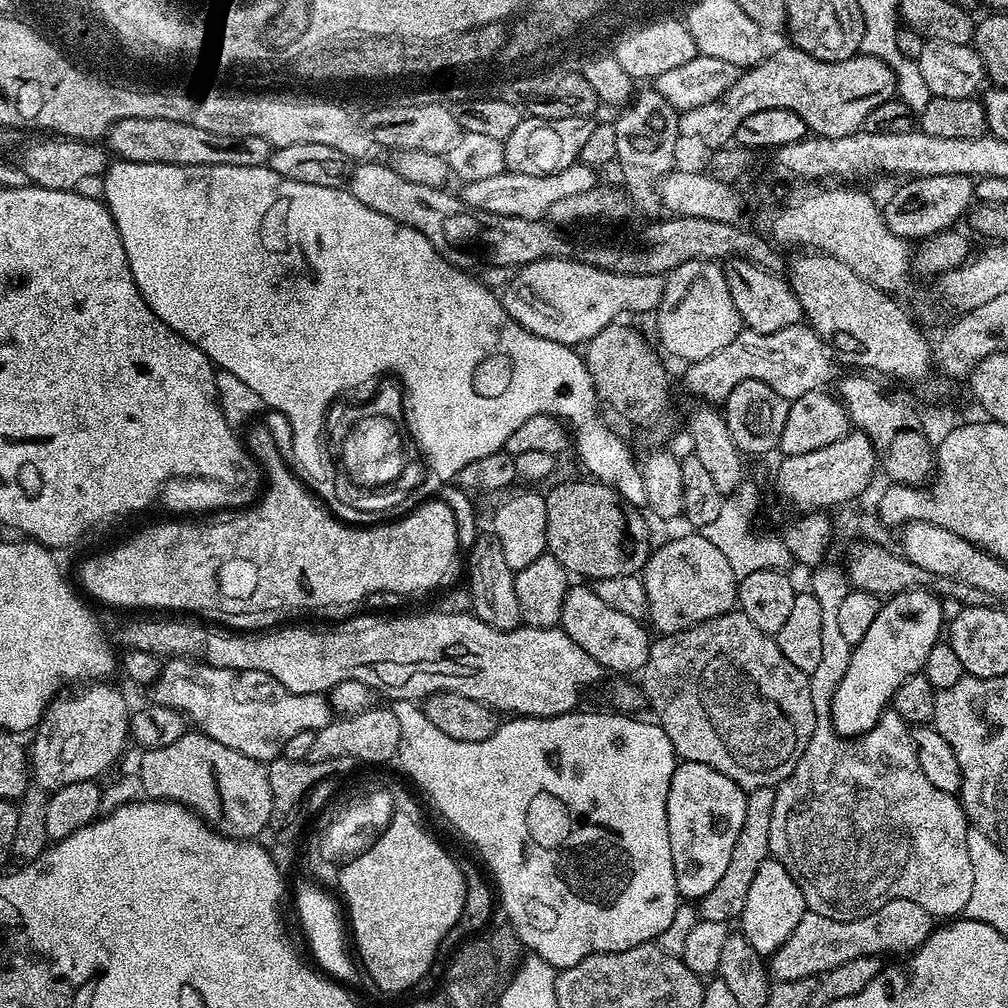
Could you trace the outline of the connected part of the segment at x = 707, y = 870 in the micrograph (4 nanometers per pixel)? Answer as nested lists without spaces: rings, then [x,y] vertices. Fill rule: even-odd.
[[[685,760],[677,763],[674,778],[670,778],[670,794],[666,810],[670,830],[670,858],[674,858],[674,878],[685,901],[699,902],[706,894],[710,894],[710,889],[722,879],[722,874],[726,874],[730,853],[734,851],[734,842],[738,842],[738,834],[746,818],[747,801],[745,789],[738,787],[730,778],[726,778],[726,774],[710,766],[702,766],[702,762]]]

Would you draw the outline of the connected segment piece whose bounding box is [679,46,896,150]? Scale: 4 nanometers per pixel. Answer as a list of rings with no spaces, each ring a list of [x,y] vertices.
[[[786,46],[741,71],[734,86],[730,86],[726,94],[714,98],[714,102],[679,113],[680,135],[696,138],[709,150],[715,150],[725,147],[735,137],[742,118],[748,118],[758,110],[777,108],[794,110],[794,114],[806,122],[811,135],[833,140],[861,131],[866,114],[895,96],[894,74],[890,66],[878,58],[857,54],[844,61],[819,61],[798,48]]]

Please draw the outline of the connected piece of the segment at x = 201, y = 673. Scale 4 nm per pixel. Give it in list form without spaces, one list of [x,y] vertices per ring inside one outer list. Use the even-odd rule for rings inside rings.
[[[199,658],[169,659],[161,667],[160,677],[150,686],[150,692],[152,692],[151,699],[155,703],[170,706],[175,712],[180,712],[189,725],[214,738],[214,742],[222,742],[222,746],[230,746],[230,750],[238,750],[238,754],[246,754],[246,758],[254,758],[261,762],[283,757],[284,747],[295,736],[300,736],[303,732],[314,733],[334,719],[334,711],[327,695],[315,692],[300,696],[262,670],[239,672],[233,668],[219,668],[213,664],[205,664]]]

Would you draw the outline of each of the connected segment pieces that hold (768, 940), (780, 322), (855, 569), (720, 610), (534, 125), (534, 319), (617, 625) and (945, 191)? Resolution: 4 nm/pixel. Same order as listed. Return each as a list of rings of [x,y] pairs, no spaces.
[[[767,859],[758,866],[758,874],[754,874],[754,882],[746,894],[746,906],[742,906],[742,914],[738,921],[739,931],[743,932],[746,942],[754,946],[754,950],[760,953],[761,957],[768,958],[798,926],[798,922],[804,916],[806,905],[802,898],[802,890],[786,874],[786,866],[782,866],[774,859]]]
[[[743,258],[725,260],[722,267],[726,278],[726,286],[730,286],[730,298],[734,298],[734,306],[738,310],[743,327],[747,331],[770,334],[774,330],[782,330],[786,326],[794,326],[801,323],[804,311],[796,295],[792,293],[791,284],[788,283],[783,275],[776,276],[780,274],[766,268],[760,268],[754,262]]]
[[[856,544],[848,552],[846,563],[849,585],[857,592],[869,592],[881,598],[897,596],[900,592],[909,592],[915,588],[925,588],[927,592],[939,596],[941,601],[957,600],[957,605],[965,608],[987,608],[990,597],[982,590],[974,589],[963,582],[956,582],[951,578],[944,578],[939,574],[922,570],[905,559],[899,551],[891,552],[880,544]]]
[[[700,534],[694,536],[676,536],[665,542],[661,548],[653,547],[648,560],[642,569],[642,579],[646,588],[646,598],[650,609],[651,627],[657,633],[681,632],[698,622],[706,622],[710,618],[718,618],[722,614],[733,611],[738,604],[738,579],[730,568],[726,557],[717,546],[708,542]]]
[[[529,115],[520,119],[518,130],[504,139],[507,171],[541,176],[566,170],[579,161],[582,145],[590,139],[590,133],[595,130],[596,125],[597,121],[590,116],[544,120],[541,116]]]
[[[550,257],[523,265],[513,275],[511,283],[503,289],[502,303],[512,319],[517,320],[526,330],[542,338],[550,338],[550,342],[580,346],[590,338],[594,338],[598,330],[602,330],[617,318],[623,317],[620,316],[623,312],[655,313],[659,304],[658,286],[663,285],[665,279],[665,275],[627,276],[617,272],[607,272],[594,267],[593,264],[584,264],[575,258]]]
[[[569,587],[566,600],[562,602],[559,627],[563,628],[567,636],[574,638],[574,642],[578,642],[578,646],[582,646],[582,650],[590,654],[590,658],[594,658],[594,662],[598,662],[601,668],[609,673],[639,673],[648,657],[649,629],[647,627],[644,629],[645,625],[641,621],[630,618],[630,614],[622,614],[622,610],[606,606],[606,602],[598,598],[595,587],[584,587],[588,588]]]
[[[938,174],[917,176],[903,181],[904,184],[883,205],[884,221],[890,231],[909,242],[923,242],[930,236],[949,231],[956,219],[963,217],[974,204],[973,177],[962,174]]]

